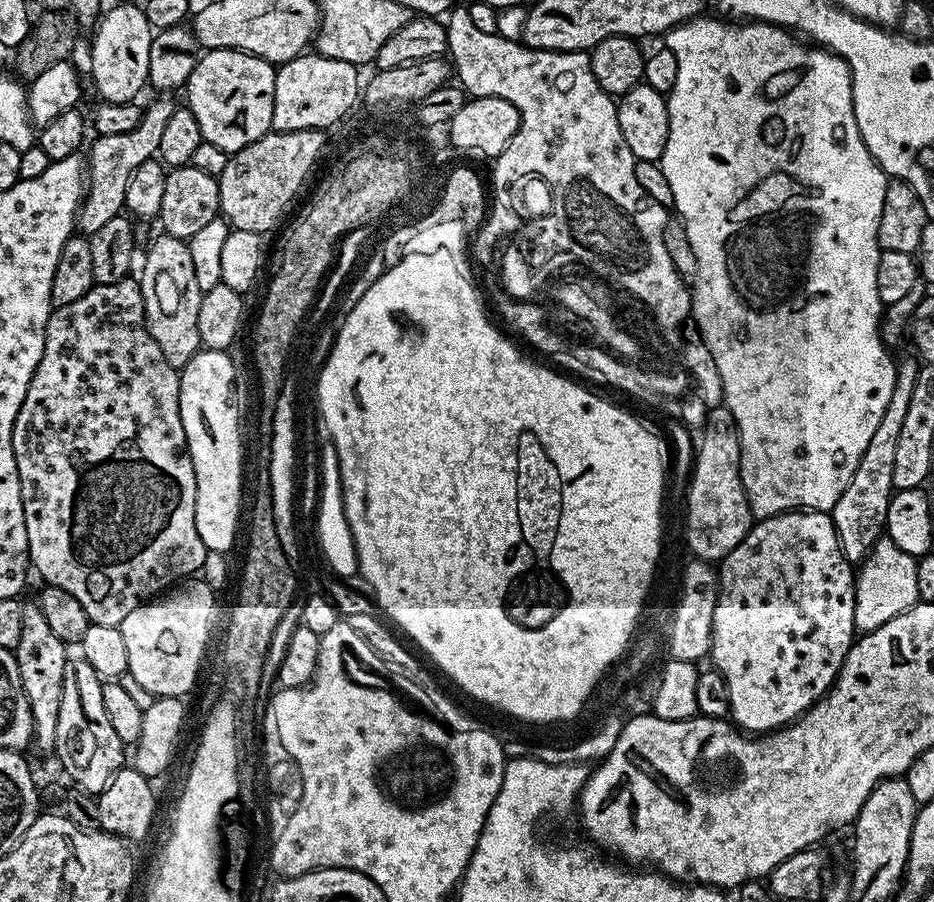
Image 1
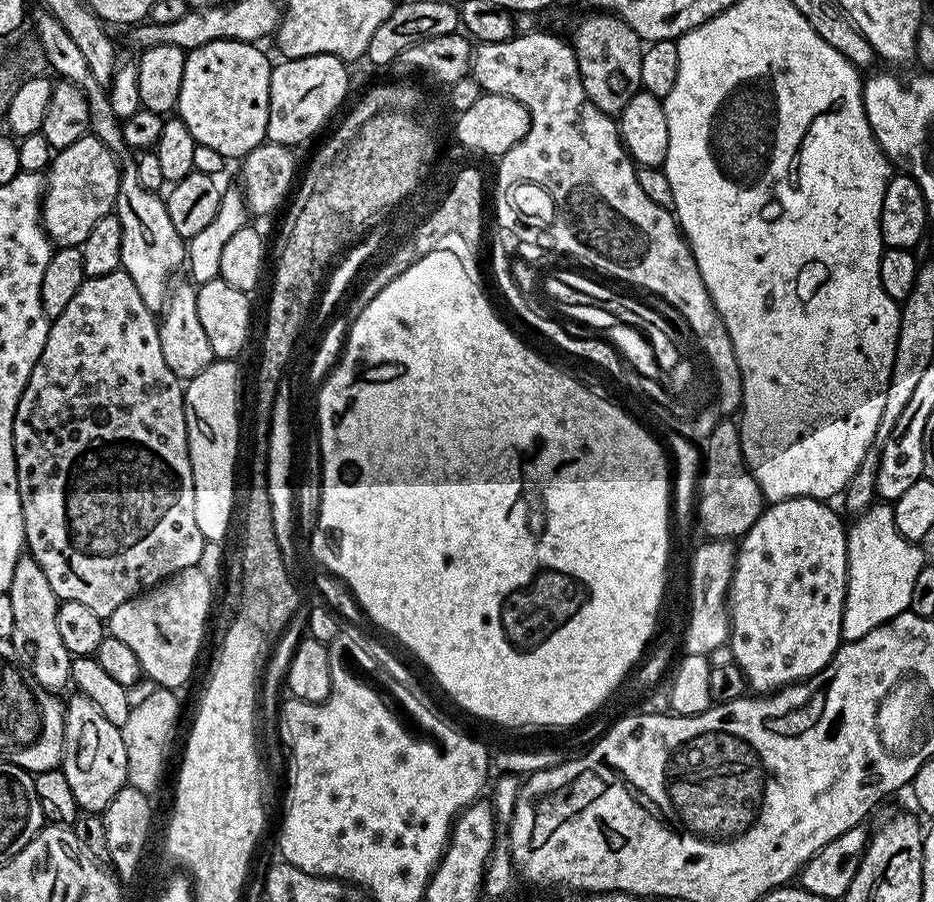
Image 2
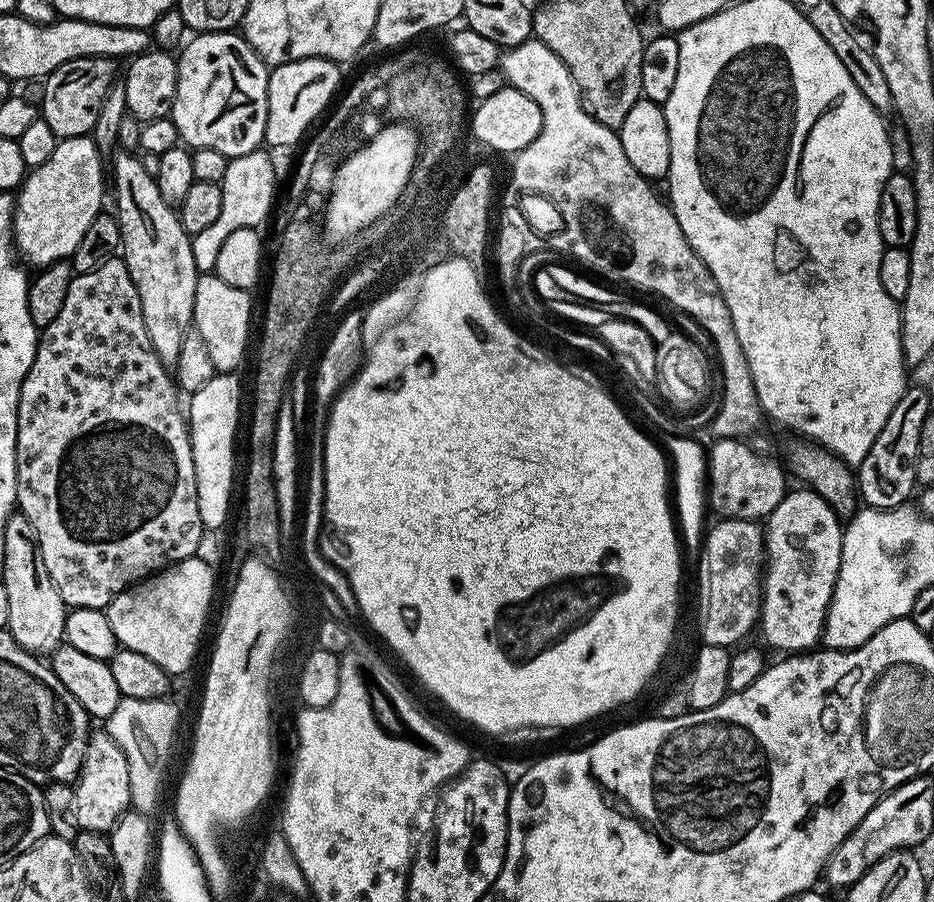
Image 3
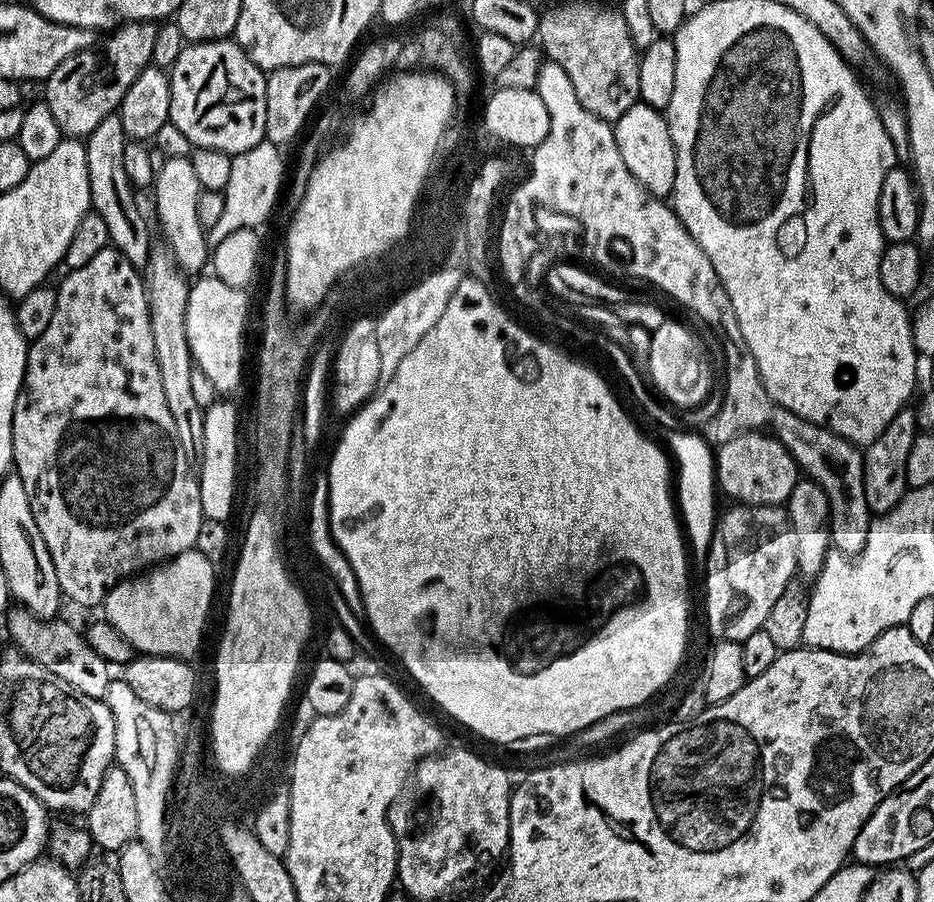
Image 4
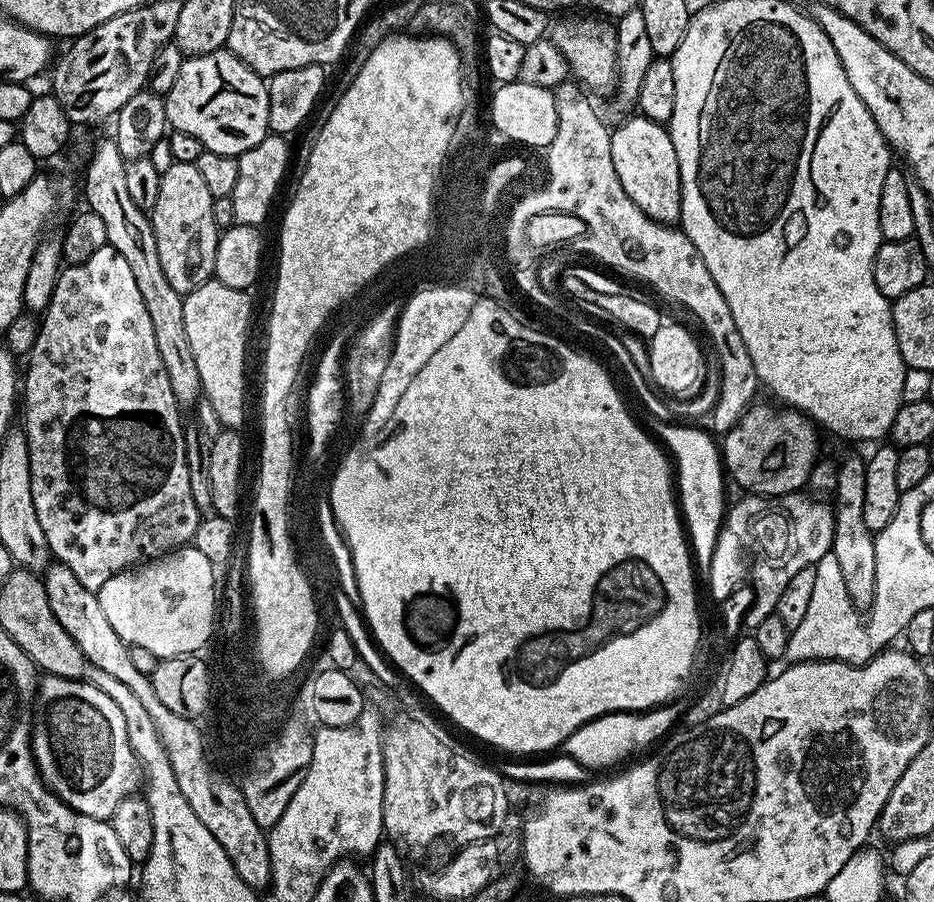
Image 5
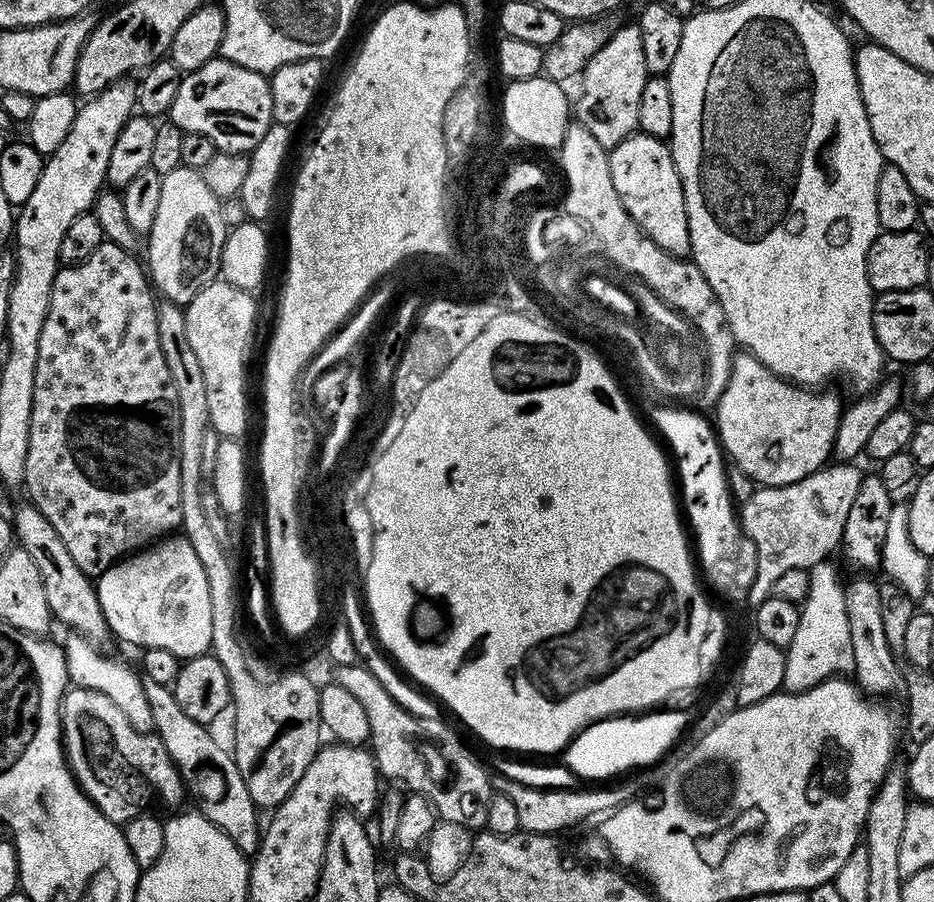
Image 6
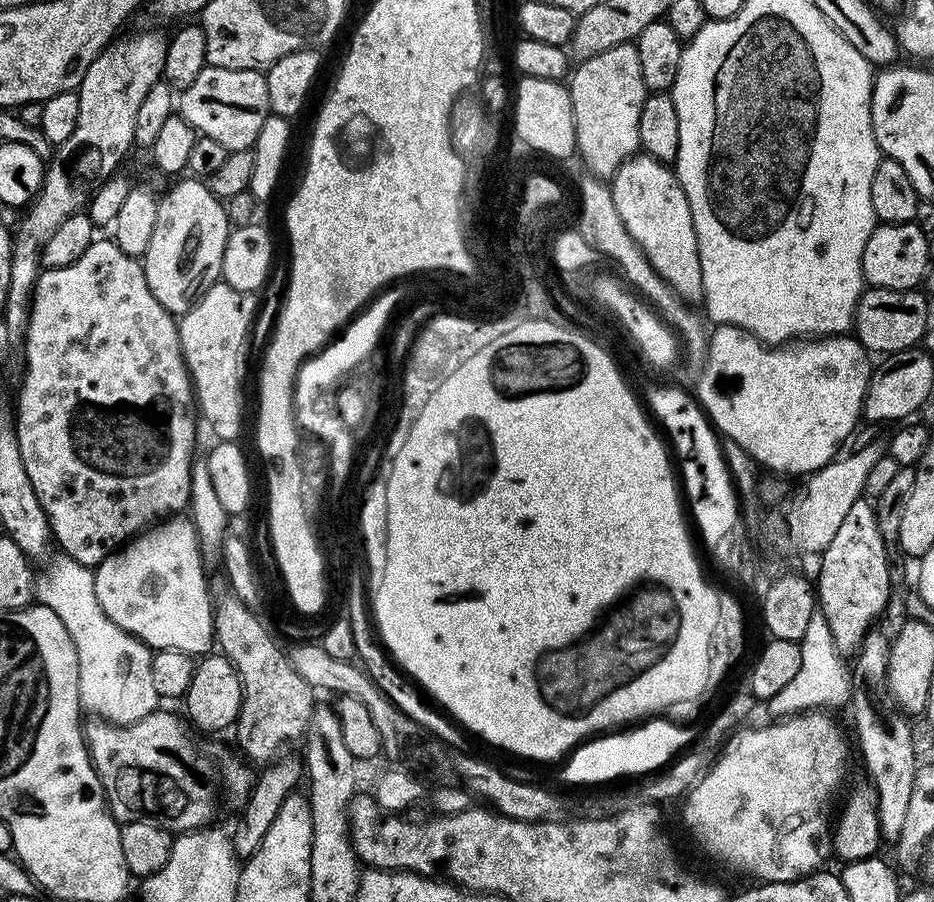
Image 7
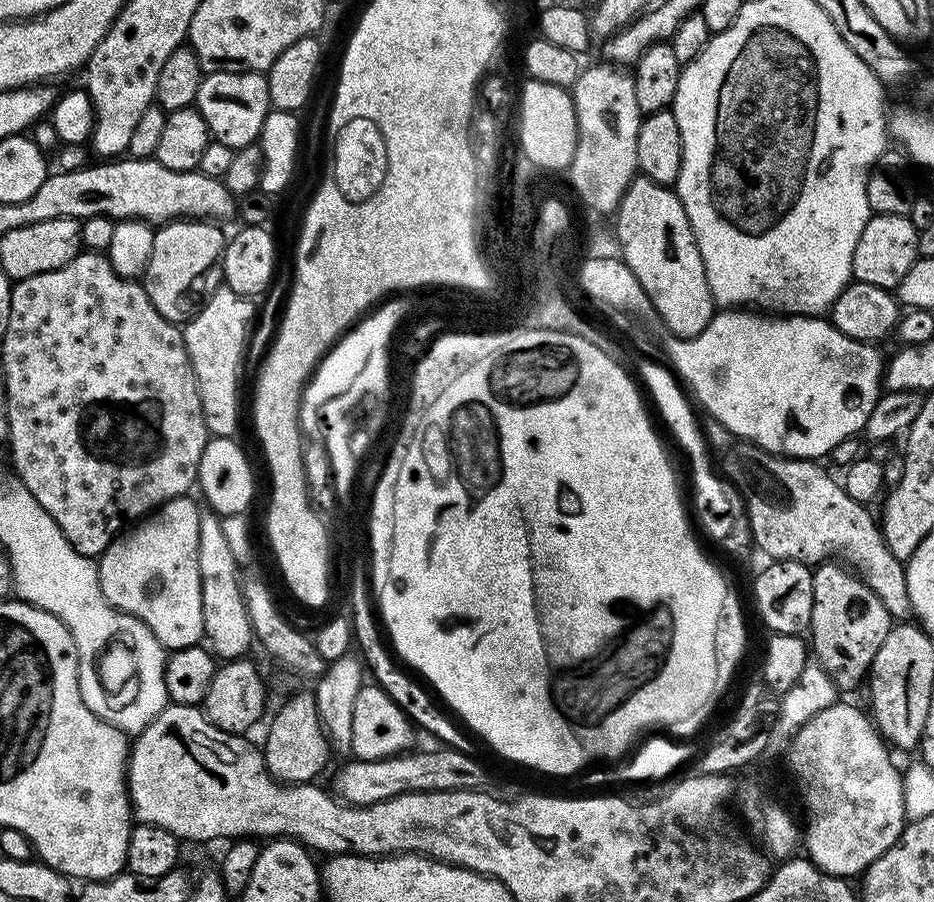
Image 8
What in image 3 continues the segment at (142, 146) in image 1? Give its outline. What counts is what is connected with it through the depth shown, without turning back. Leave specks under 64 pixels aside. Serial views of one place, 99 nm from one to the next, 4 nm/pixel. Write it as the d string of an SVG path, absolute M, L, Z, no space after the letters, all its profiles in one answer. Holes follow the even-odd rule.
M91 135L75 136L60 140L54 154L25 175L14 196L12 239L17 253L29 265L36 264L41 269L59 260L68 260L78 250L82 234L90 230L90 222L105 207L106 164L100 159L102 153Z

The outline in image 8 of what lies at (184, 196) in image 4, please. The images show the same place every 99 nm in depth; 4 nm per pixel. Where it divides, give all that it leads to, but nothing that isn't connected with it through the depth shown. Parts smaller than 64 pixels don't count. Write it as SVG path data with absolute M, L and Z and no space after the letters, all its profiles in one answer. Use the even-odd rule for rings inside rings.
M177 218L155 229L154 250L142 283L154 310L172 324L183 325L200 313L205 300L221 287L224 278L226 235L219 223L204 218Z

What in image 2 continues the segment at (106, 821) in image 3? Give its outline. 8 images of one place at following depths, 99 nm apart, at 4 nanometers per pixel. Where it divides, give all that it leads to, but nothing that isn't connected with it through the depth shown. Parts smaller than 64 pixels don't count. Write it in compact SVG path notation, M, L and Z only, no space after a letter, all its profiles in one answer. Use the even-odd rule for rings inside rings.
M73 695L64 717L64 759L62 773L68 792L80 812L105 812L114 796L128 784L126 742L120 728L100 713L96 704L85 696Z

